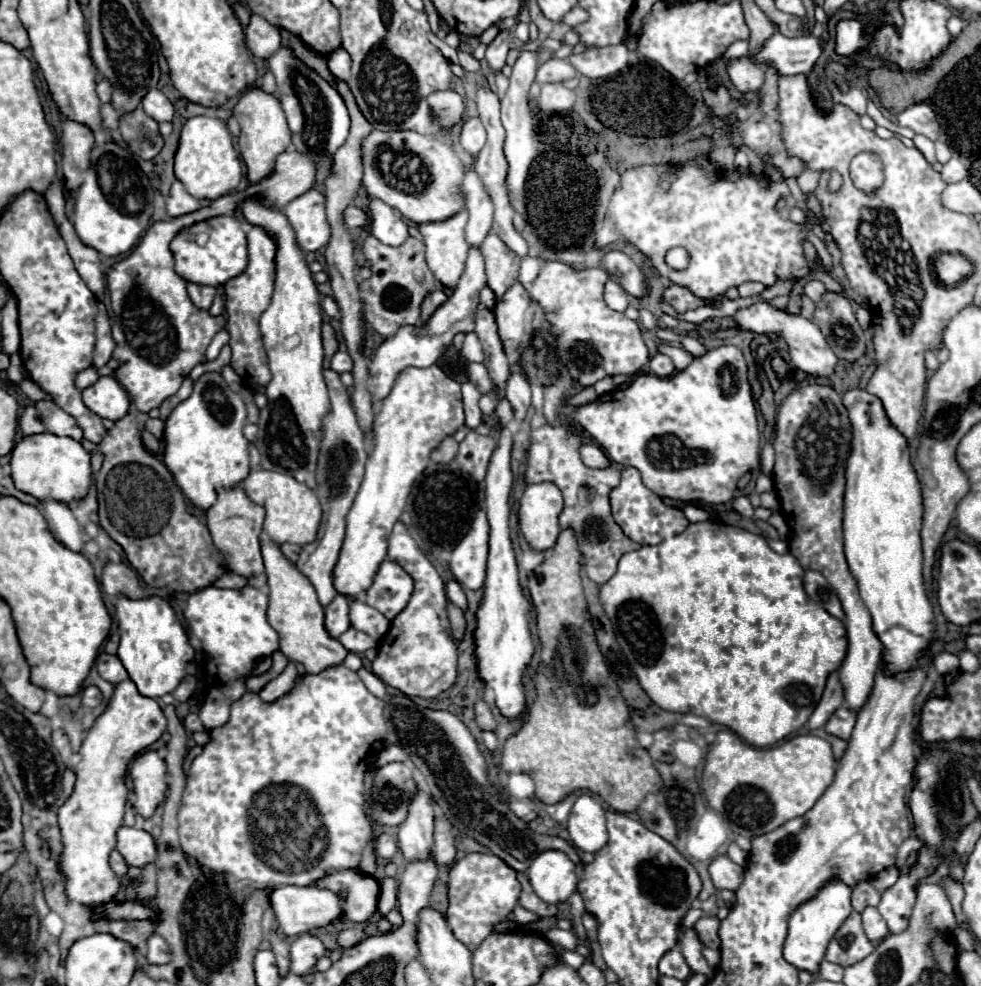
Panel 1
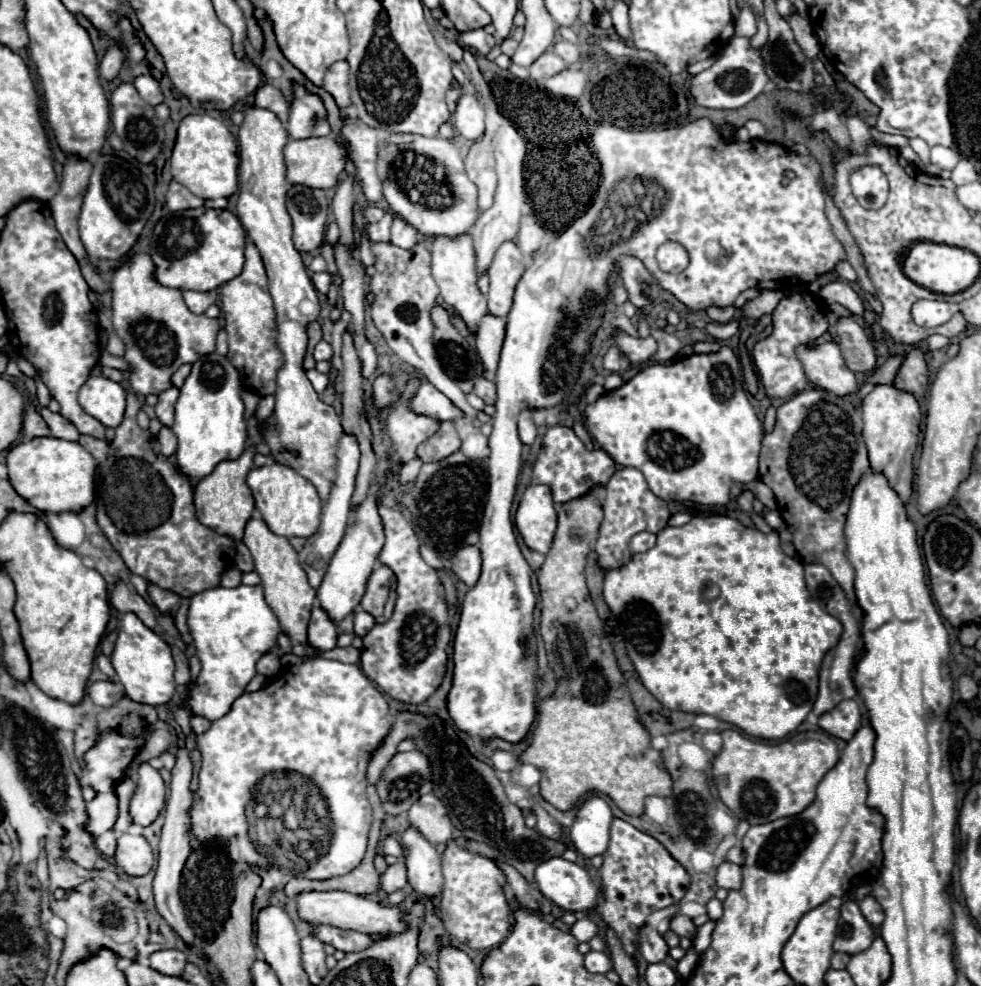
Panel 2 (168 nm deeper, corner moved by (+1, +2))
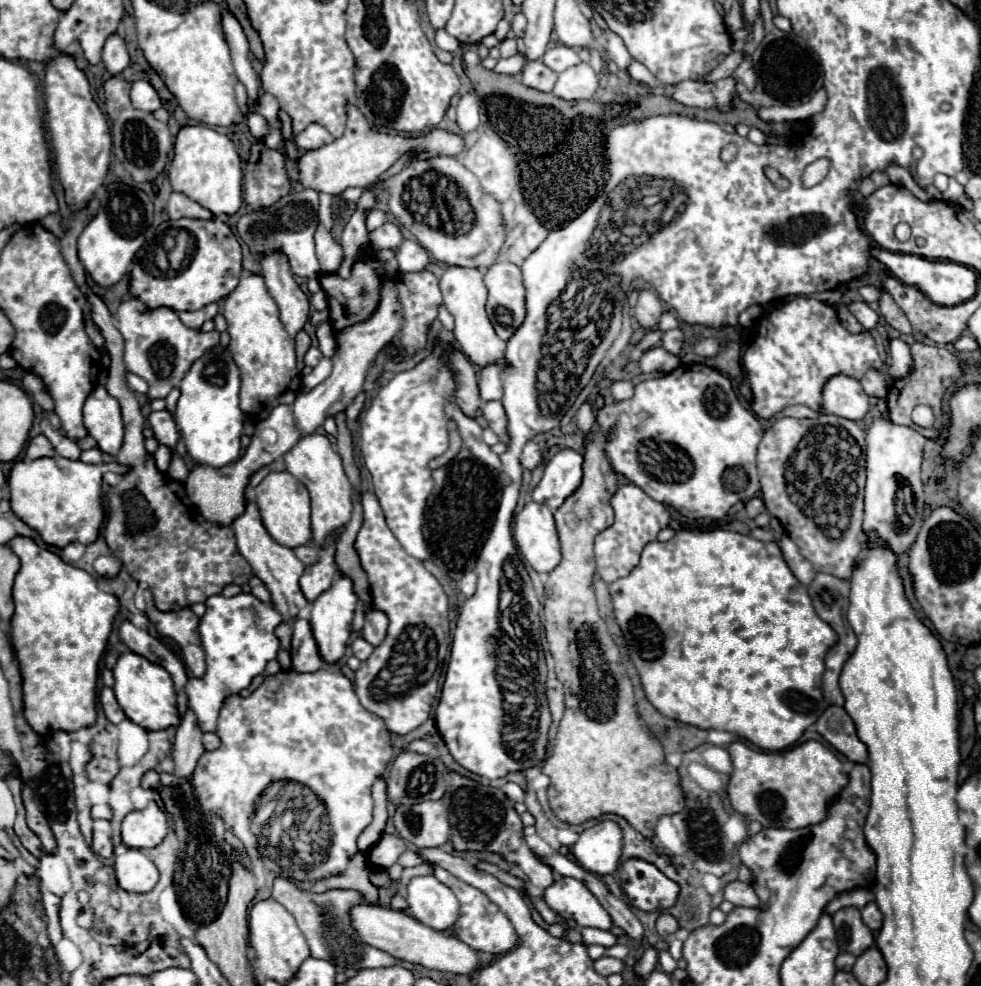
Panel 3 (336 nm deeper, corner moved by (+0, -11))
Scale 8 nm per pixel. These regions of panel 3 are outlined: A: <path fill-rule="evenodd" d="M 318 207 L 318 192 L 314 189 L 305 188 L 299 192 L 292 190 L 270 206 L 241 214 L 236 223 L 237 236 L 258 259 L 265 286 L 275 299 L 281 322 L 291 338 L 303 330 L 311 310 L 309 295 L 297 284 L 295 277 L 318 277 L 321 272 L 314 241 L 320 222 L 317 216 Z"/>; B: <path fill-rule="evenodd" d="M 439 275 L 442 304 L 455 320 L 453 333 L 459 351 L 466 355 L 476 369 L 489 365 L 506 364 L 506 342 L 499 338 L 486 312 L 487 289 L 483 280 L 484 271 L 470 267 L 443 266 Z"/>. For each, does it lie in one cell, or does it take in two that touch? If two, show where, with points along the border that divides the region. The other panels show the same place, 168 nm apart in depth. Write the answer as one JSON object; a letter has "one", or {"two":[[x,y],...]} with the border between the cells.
{"A":{"two":[[257,258],[280,251],[286,257],[290,272],[294,277]]},"B":"one"}

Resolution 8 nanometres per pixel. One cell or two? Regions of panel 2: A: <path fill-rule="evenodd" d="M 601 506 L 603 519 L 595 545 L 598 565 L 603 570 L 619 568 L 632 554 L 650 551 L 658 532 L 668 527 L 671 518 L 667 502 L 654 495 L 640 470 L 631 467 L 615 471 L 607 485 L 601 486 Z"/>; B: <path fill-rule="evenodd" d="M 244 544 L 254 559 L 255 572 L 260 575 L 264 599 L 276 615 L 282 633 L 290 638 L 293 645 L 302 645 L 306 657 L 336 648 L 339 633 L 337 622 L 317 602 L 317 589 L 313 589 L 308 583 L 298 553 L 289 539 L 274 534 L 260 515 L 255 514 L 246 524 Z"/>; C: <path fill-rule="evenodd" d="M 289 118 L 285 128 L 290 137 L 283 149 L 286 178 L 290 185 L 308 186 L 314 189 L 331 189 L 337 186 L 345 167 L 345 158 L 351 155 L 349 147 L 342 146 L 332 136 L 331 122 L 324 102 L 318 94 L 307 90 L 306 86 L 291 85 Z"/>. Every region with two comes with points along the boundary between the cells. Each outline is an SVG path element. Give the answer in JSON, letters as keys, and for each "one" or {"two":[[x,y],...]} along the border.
{"A":{"two":[[656,535],[649,531],[639,531],[636,533],[628,543],[628,549],[632,553]]},"B":{"two":[[316,601],[310,610],[306,639],[320,651]]},"C":{"two":[[331,135],[306,137],[304,139],[290,138]]}}

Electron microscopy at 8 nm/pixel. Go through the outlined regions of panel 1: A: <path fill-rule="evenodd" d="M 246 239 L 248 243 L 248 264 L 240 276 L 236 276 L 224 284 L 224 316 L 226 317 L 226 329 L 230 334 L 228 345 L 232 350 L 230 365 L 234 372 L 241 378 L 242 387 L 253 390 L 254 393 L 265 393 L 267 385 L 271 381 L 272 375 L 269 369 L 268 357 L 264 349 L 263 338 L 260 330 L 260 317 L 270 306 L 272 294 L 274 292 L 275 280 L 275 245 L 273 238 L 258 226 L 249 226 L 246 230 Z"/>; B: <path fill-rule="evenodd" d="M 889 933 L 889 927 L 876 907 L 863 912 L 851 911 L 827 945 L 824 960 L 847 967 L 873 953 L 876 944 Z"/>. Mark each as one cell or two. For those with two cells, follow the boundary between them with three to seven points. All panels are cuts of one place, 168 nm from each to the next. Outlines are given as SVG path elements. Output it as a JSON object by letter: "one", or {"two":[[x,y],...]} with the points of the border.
{"A":"one","B":{"two":[[861,913],[862,929],[865,935],[875,944]]}}

